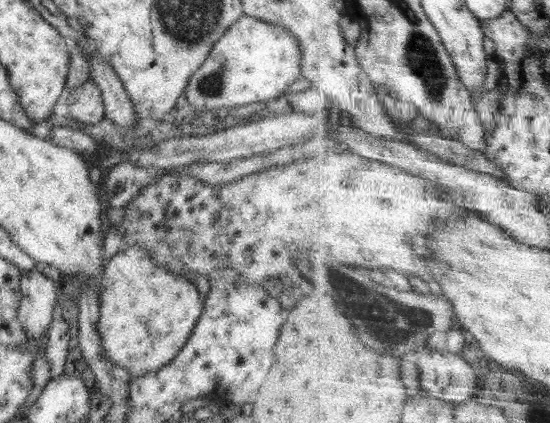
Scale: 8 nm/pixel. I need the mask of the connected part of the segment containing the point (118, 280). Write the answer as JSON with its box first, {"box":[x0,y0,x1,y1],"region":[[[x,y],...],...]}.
{"box":[97,244,205,378],"region":[[[140,244],[127,246],[105,262],[100,286],[100,318],[97,322],[97,332],[104,350],[102,356],[126,368],[133,378],[145,376],[148,372],[157,372],[173,360],[185,346],[193,327],[203,314],[205,298],[199,294],[195,283],[191,283],[184,275],[165,270]]]}

